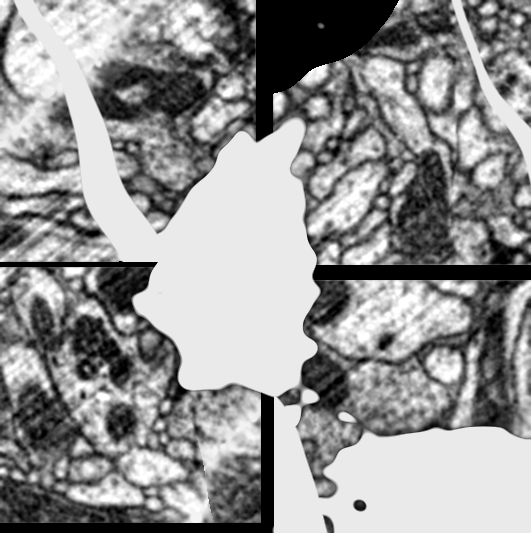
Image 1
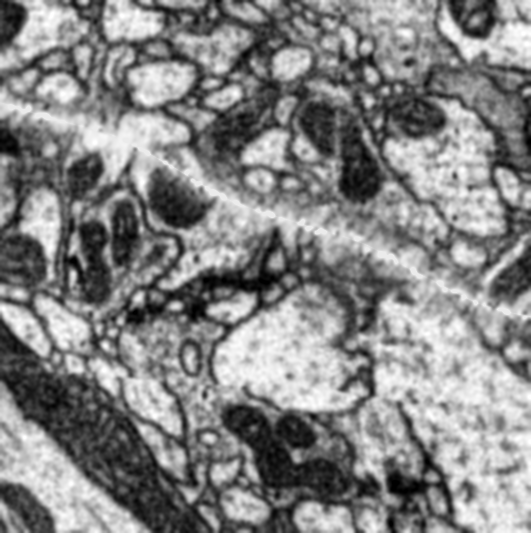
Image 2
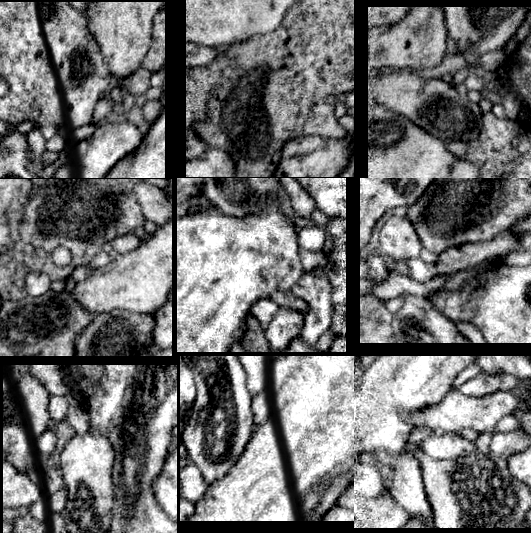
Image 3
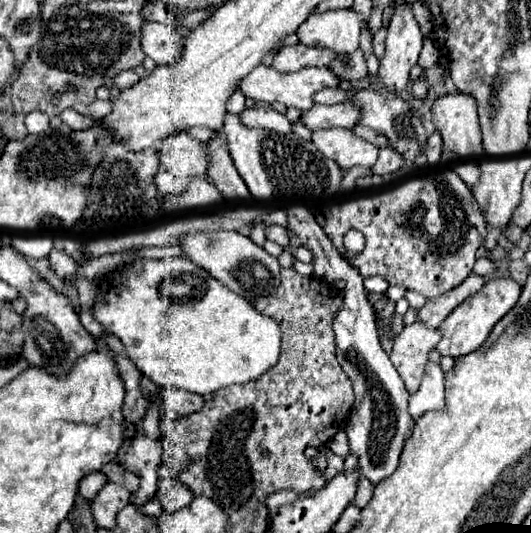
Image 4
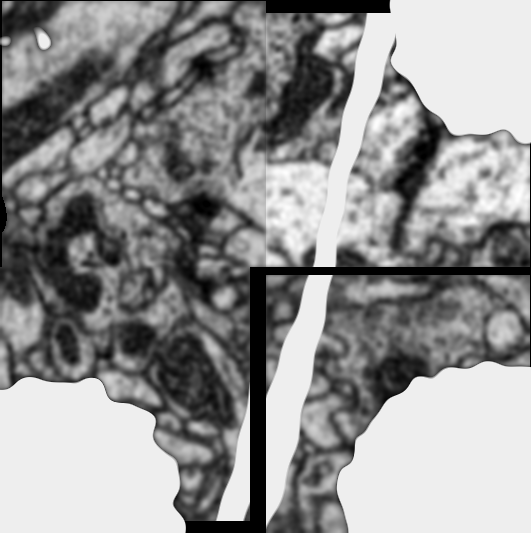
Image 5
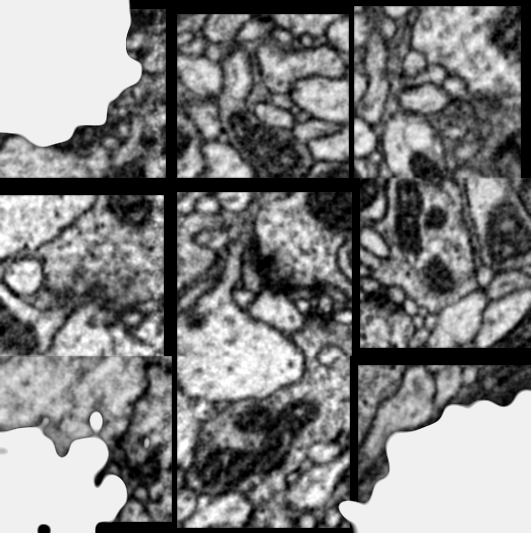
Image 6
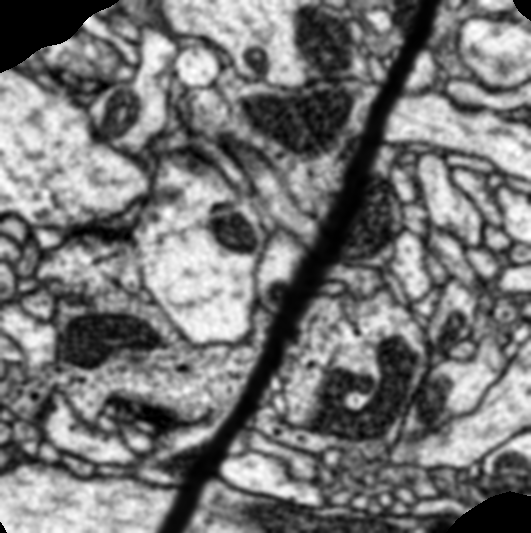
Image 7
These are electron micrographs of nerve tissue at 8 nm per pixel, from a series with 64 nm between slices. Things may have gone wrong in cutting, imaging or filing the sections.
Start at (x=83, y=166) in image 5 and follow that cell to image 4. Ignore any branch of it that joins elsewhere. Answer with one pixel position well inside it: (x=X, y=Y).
(x=410, y=350)

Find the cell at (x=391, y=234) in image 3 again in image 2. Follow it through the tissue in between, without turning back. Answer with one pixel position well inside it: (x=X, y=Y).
(x=467, y=253)

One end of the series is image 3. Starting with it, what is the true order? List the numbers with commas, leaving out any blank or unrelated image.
3, 4, 7, 5, 1, 6, 2

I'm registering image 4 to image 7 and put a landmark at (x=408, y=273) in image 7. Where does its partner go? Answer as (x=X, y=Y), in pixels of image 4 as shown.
(x=352, y=156)

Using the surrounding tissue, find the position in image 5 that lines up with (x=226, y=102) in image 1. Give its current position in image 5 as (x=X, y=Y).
(x=340, y=48)

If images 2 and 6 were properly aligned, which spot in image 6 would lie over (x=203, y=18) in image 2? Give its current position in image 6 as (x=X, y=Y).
(x=298, y=37)

